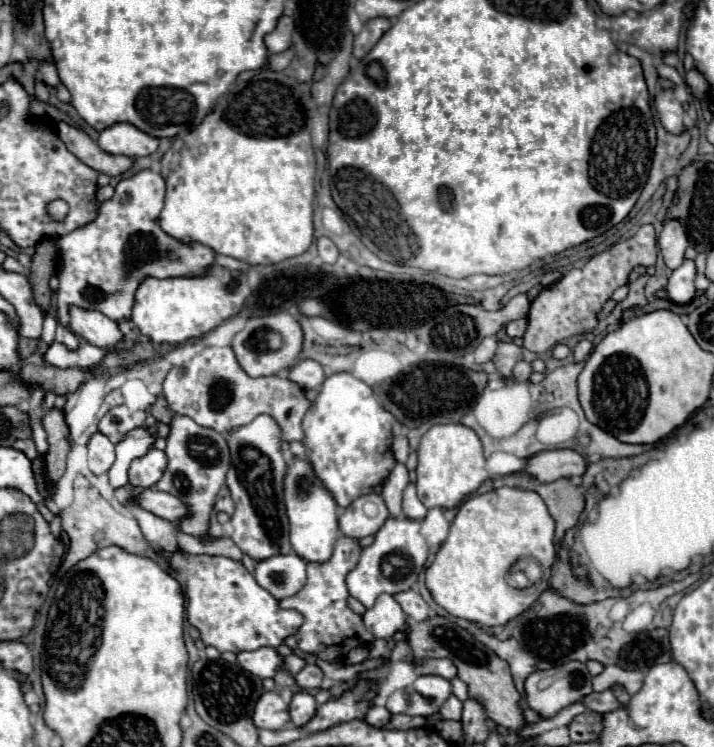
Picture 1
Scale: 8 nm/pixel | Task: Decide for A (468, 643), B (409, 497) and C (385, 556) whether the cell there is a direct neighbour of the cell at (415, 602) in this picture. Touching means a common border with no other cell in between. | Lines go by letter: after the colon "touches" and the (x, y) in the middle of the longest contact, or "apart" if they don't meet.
A: touches (422, 620)
B: apart
C: touches (403, 590)

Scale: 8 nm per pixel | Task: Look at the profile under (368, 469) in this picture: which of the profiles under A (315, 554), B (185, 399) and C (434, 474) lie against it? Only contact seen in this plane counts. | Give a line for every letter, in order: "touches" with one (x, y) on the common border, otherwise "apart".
A: touches (322, 484)
B: touches (301, 421)
C: apart

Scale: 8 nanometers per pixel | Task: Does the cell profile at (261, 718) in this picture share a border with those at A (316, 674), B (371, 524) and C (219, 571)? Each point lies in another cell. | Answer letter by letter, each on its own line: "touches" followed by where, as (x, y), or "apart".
A: apart
B: apart
C: apart

